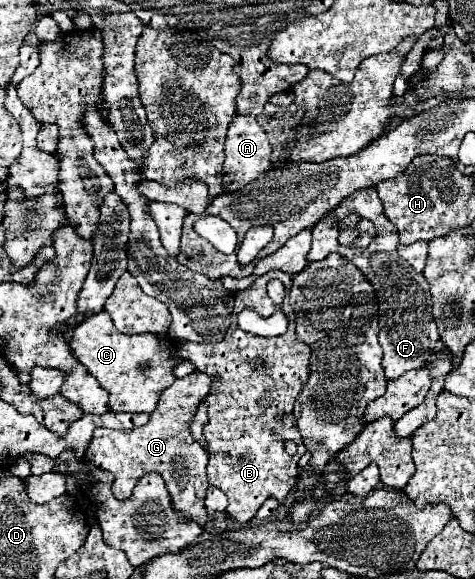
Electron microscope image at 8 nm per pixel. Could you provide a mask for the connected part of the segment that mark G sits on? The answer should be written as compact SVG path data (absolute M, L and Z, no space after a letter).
M190 373L176 379L160 395L158 407L144 427L130 431L96 429L94 437L86 449L86 459L96 467L114 473L112 492L117 499L124 500L132 495L134 486L142 473L160 473L168 485L172 507L180 507L180 517L184 521L196 521L200 527L206 525L208 513L204 507L206 489L210 487L206 477L208 453L192 439L190 423L194 419L198 403L210 393L212 379L206 373Z

